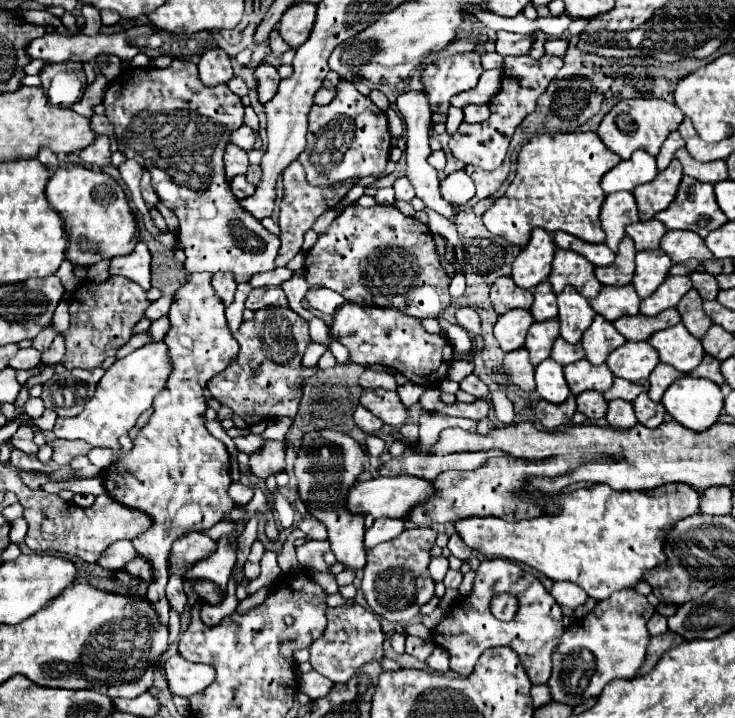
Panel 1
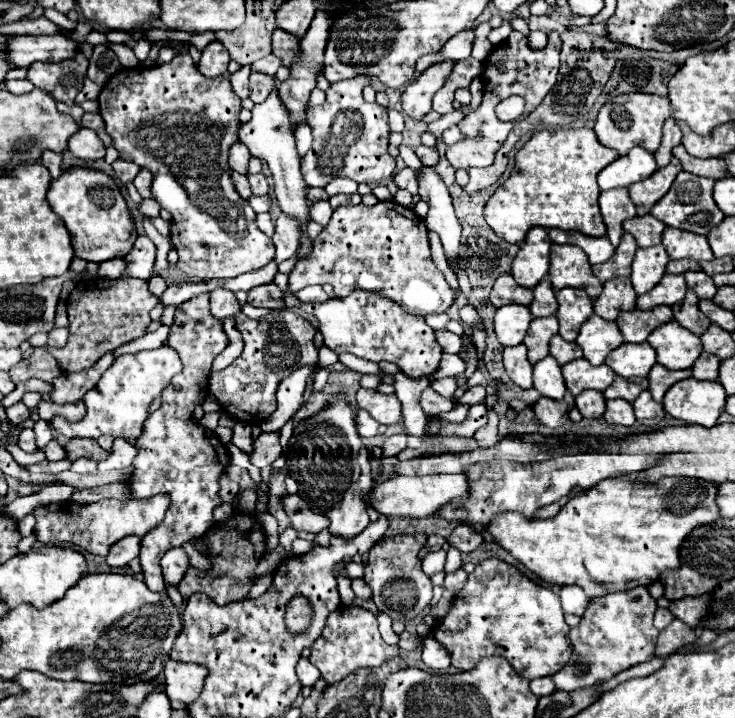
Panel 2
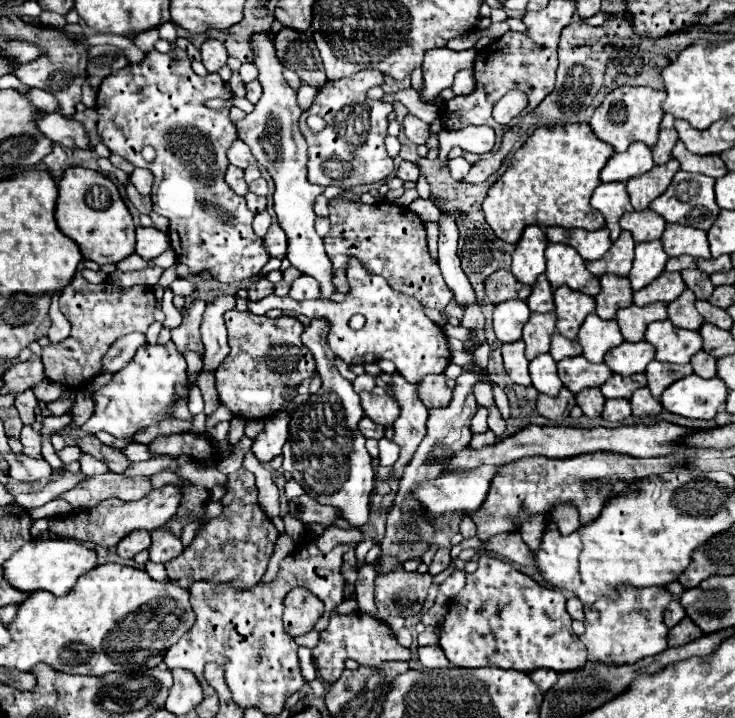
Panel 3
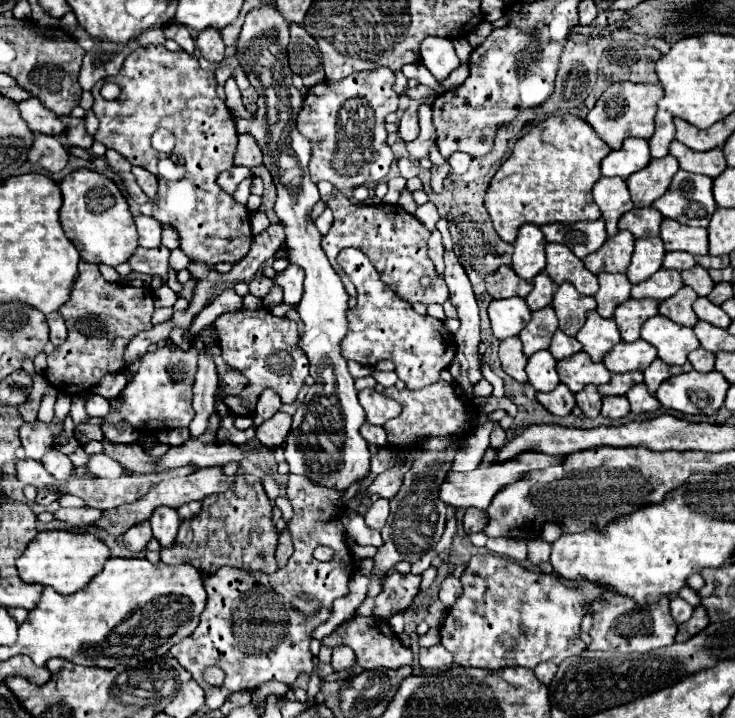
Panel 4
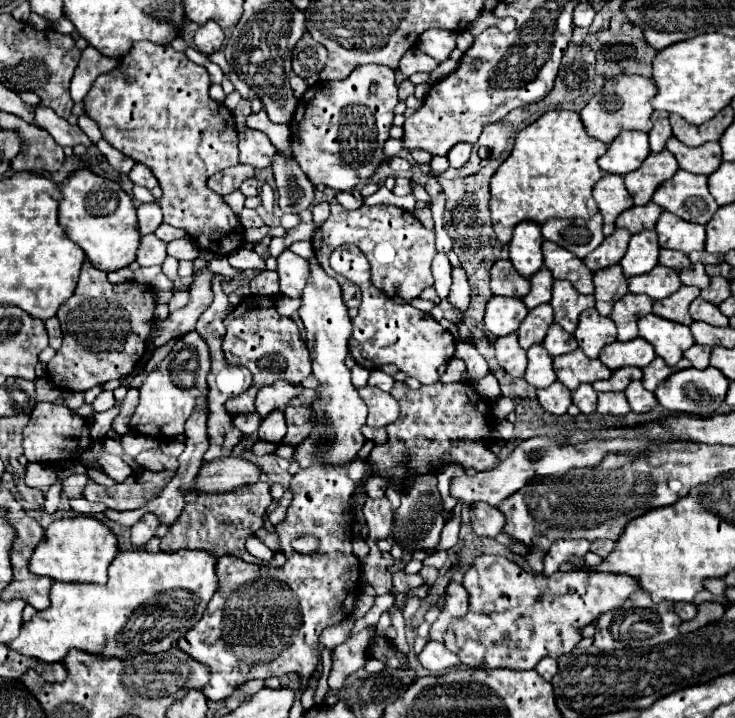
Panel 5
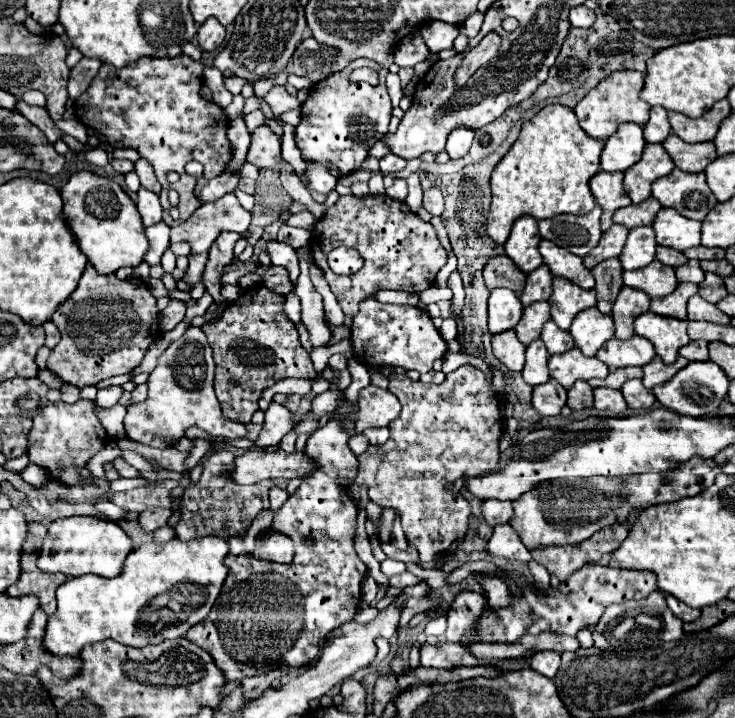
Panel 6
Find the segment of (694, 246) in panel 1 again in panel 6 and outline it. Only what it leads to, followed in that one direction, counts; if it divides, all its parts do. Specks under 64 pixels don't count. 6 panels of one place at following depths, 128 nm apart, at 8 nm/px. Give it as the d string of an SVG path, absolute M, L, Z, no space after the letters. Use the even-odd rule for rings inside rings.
M662 208L652 224L656 242L674 250L686 250L700 244L700 222L684 218L672 208Z

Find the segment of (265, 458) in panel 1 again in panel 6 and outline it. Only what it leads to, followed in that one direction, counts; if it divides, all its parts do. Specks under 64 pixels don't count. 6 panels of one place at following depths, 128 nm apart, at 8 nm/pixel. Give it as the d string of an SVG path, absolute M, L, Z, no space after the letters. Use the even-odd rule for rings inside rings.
M272 402L266 410L266 418L264 418L264 424L262 424L262 432L256 440L258 446L276 446L284 434L288 434L290 430L294 428L294 422L292 422L292 412L282 406L282 404L276 404Z

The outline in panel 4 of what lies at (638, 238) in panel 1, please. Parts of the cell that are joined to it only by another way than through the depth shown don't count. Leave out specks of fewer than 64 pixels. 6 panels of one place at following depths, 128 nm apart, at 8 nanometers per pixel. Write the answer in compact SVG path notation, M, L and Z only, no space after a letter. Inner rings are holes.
M648 206L648 208L632 208L630 212L626 212L620 222L618 228L620 230L630 230L634 234L634 238L644 238L644 236L656 236L660 222L662 222L662 214Z

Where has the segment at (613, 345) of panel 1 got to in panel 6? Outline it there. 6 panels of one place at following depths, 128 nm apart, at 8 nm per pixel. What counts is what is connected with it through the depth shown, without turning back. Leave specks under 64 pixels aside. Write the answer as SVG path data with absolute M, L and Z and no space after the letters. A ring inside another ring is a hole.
M586 308L574 318L570 334L584 356L594 356L596 350L614 336L614 320L598 308Z

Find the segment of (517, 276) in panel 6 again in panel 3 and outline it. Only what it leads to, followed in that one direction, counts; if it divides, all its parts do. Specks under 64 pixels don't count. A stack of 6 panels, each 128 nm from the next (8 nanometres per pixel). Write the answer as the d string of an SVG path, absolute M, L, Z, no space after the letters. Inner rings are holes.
M496 270L492 276L486 278L484 288L486 288L486 296L490 298L492 304L500 304L500 302L506 302L512 298L526 300L532 292L532 286L520 284L516 280L516 276L512 276L512 272L508 272L508 270Z

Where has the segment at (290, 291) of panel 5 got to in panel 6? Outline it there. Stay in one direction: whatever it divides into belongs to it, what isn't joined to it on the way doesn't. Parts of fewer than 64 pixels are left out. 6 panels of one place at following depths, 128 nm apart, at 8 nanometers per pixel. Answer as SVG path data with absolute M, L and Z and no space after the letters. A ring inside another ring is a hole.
M270 240L266 242L266 252L270 254L270 260L274 266L286 266L290 276L292 276L292 284L296 284L298 278L298 256L296 250L286 244L286 242L278 242L278 240Z

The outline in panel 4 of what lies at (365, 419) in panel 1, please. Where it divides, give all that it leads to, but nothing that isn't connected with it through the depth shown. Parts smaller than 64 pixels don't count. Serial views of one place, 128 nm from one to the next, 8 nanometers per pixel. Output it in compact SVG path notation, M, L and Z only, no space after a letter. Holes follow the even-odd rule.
M364 424L364 426L360 428L360 432L362 432L362 436L366 438L367 442L376 444L377 446L383 446L388 443L387 434L381 426Z

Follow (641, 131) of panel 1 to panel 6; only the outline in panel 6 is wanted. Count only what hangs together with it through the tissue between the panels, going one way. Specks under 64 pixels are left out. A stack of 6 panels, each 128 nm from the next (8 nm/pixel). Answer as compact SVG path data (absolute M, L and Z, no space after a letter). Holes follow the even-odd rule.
M618 70L606 76L602 82L598 82L574 108L578 122L582 130L592 136L606 140L612 136L622 122L634 122L634 124L646 124L650 106L640 98L640 88L644 84L644 74L636 70Z

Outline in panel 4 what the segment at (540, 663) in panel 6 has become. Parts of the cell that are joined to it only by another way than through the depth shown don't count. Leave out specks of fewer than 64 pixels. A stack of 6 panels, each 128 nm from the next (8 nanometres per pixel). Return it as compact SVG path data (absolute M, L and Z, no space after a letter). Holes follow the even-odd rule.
M538 664L538 666L534 668L534 672L536 672L536 678L538 678L540 682L550 684L552 678L554 678L554 674L556 674L556 666L554 666L554 664Z

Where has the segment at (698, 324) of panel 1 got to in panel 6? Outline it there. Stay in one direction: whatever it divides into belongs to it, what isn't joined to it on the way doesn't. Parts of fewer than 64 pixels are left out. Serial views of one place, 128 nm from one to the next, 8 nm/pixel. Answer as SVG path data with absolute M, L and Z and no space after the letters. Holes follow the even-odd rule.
M680 282L674 292L670 292L664 298L656 298L650 304L650 312L660 316L672 316L672 318L686 318L686 302L690 296L698 292L698 284L692 282Z

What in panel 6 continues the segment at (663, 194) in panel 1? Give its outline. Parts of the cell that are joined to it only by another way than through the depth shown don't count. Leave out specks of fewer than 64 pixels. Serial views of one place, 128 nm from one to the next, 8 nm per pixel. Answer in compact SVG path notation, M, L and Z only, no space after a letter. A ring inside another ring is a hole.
M646 144L642 158L624 172L624 188L634 204L650 196L650 186L656 178L672 172L674 162L662 144Z

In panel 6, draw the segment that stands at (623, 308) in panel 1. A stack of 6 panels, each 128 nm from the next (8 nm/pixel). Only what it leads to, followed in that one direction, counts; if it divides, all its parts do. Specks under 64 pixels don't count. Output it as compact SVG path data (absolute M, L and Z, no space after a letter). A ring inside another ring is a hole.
M608 258L592 268L596 278L596 292L598 292L598 310L608 314L614 306L614 300L622 288L622 264L618 258Z

